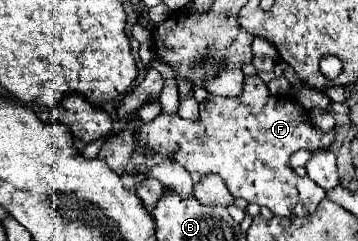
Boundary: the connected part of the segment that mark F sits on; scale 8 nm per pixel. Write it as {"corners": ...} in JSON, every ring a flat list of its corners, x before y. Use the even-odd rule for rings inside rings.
{"corners":[[247,76,239,96,211,94,205,102,199,102,197,122,183,120,177,112,161,112,155,120,141,124,133,134,135,148,125,174,139,186,147,178,149,168,165,160,175,160,191,174,193,182,217,174,233,198,265,206,275,216,311,216,327,192,311,178,299,178,289,166,289,158,297,150,329,148,335,134,335,130,317,130,297,100,275,96,259,76],[143,148,149,148,151,154,143,154]]}

